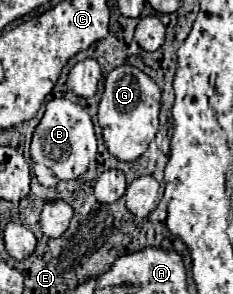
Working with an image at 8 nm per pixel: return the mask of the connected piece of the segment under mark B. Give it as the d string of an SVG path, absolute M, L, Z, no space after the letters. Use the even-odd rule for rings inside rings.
M66 98L50 100L46 104L46 112L40 124L34 130L30 152L36 164L48 166L60 180L72 180L82 176L88 170L90 160L96 158L96 134L90 114L82 106Z

